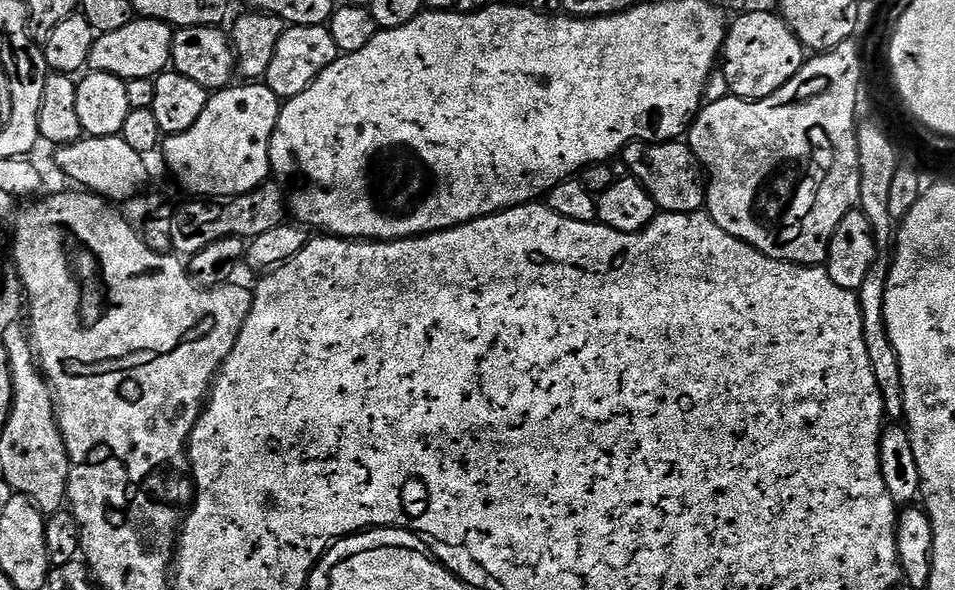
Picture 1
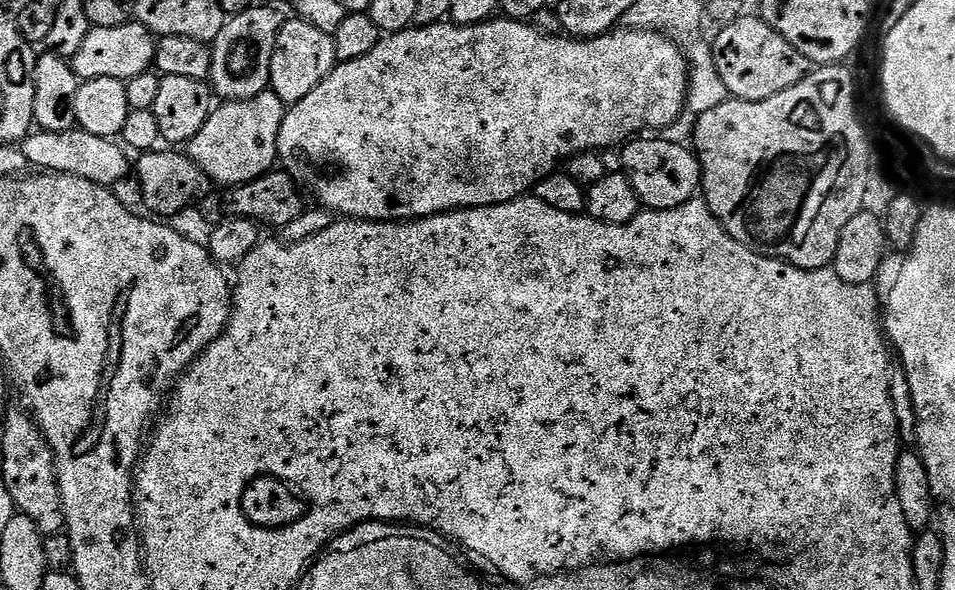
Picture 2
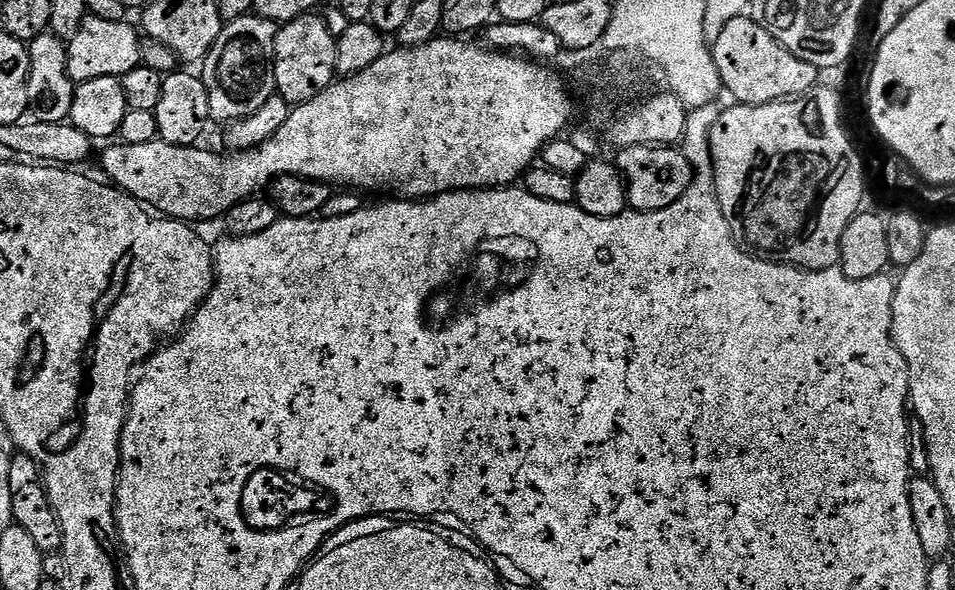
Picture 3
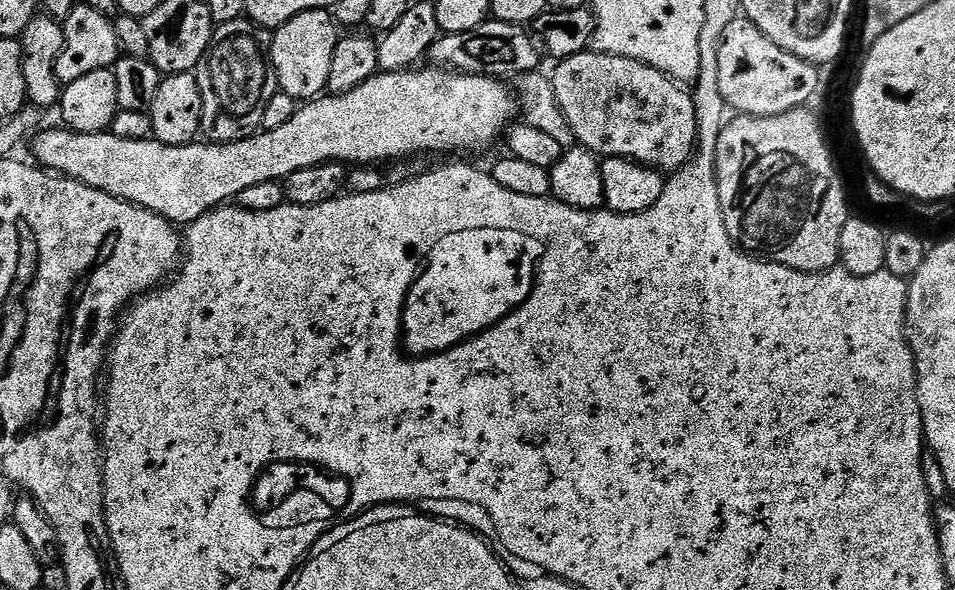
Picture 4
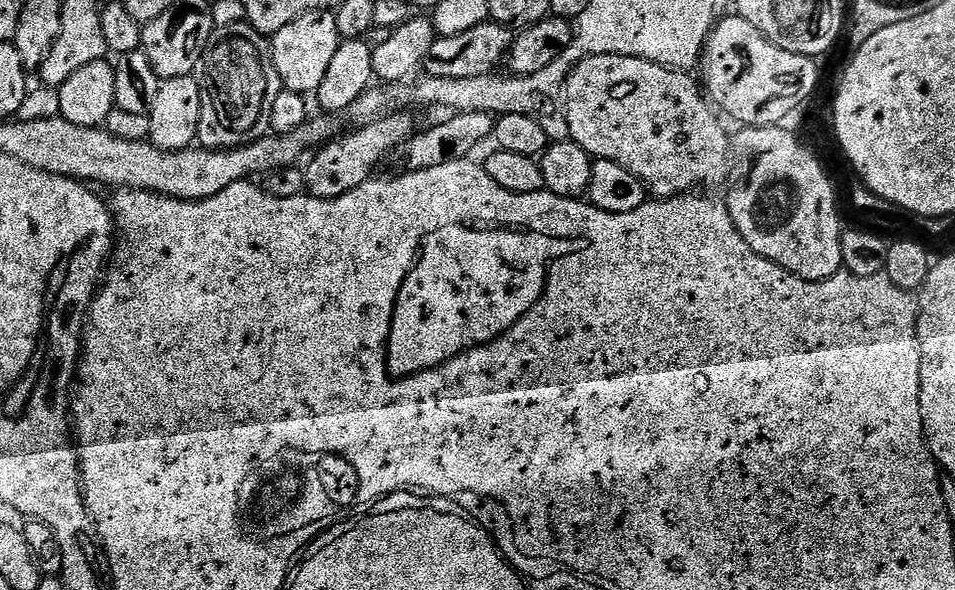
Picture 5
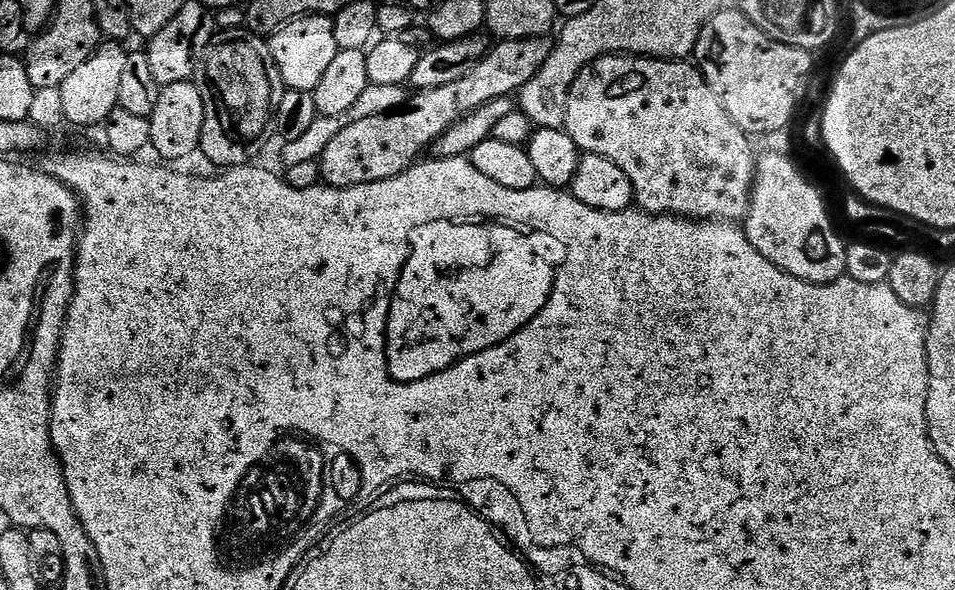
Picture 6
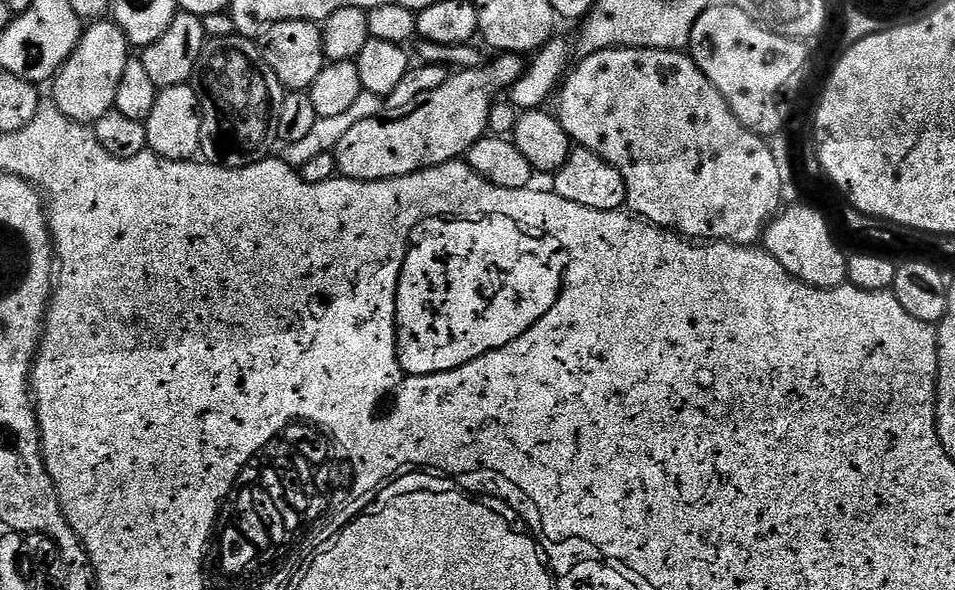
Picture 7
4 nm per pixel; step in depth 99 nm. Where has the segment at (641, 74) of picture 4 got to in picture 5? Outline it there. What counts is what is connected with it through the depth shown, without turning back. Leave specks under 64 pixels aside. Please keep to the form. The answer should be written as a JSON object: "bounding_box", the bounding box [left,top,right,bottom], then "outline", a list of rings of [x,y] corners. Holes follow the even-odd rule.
{"bounding_box":[562,56,734,198],"outline":[[[587,56],[585,60],[581,60],[572,69],[572,73],[568,76],[568,81],[564,84],[562,93],[564,113],[568,119],[568,134],[572,143],[582,146],[582,150],[586,150],[589,156],[595,159],[605,160],[606,162],[618,162],[618,166],[622,166],[622,170],[630,170],[630,174],[634,174],[634,178],[641,180],[645,189],[656,198],[692,194],[697,190],[703,189],[700,188],[703,184],[723,185],[732,169],[732,161],[734,159],[732,154],[733,141],[730,139],[730,136],[724,133],[724,128],[720,125],[721,117],[718,115],[717,109],[710,103],[705,89],[697,81],[696,85],[688,76],[691,75],[687,71],[663,68],[660,64],[655,64],[642,58],[634,58],[633,56]]]}

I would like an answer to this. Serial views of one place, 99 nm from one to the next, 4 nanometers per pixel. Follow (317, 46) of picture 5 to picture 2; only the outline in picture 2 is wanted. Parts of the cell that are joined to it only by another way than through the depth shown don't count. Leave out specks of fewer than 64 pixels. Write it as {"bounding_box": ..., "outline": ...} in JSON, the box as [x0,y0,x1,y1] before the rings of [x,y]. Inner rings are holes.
{"bounding_box":[270,18,338,106],"outline":[[[299,18],[285,19],[274,46],[274,58],[270,58],[270,90],[278,94],[285,106],[297,104],[314,86],[318,86],[336,69],[338,61],[330,34],[322,34],[318,26]]]}

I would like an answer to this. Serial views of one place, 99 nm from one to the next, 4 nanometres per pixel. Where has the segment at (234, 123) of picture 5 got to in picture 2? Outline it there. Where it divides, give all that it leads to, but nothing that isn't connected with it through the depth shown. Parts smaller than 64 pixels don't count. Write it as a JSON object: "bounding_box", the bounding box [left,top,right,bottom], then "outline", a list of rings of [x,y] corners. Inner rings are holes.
{"bounding_box":[210,6,285,101],"outline":[[[253,6],[233,15],[222,26],[222,34],[213,40],[212,74],[210,87],[221,101],[249,100],[270,88],[270,58],[274,58],[274,46],[282,30],[285,17],[272,8]]]}

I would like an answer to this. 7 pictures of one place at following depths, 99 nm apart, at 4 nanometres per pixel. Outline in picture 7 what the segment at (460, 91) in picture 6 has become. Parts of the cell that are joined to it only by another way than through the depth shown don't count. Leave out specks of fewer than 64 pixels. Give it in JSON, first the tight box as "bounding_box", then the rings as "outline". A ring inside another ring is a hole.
{"bounding_box":[336,55,526,180],"outline":[[[519,55],[493,57],[478,68],[453,71],[438,90],[414,98],[410,106],[387,109],[381,115],[355,123],[336,146],[337,173],[345,180],[389,180],[467,157],[470,146],[489,131],[492,105],[526,71],[525,61],[520,61],[523,59]]]}

